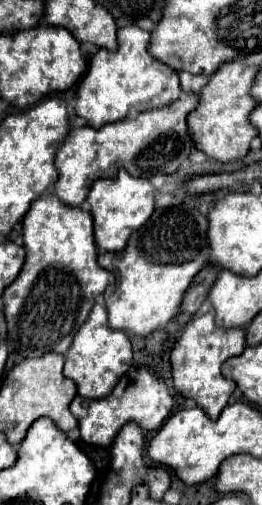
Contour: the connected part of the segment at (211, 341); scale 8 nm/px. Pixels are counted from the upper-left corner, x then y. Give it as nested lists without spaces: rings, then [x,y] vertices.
[[[210,307],[208,311],[196,313],[192,317],[192,321],[188,321],[182,329],[182,339],[178,337],[172,353],[170,353],[170,361],[172,361],[172,379],[174,379],[174,387],[178,393],[182,393],[184,397],[194,399],[206,415],[210,415],[212,419],[216,419],[220,415],[220,411],[226,407],[232,391],[236,389],[236,383],[232,379],[226,379],[222,375],[222,363],[234,355],[240,355],[246,347],[246,333],[242,327],[236,329],[224,329],[224,327],[216,327],[216,319],[214,319],[214,309]]]

